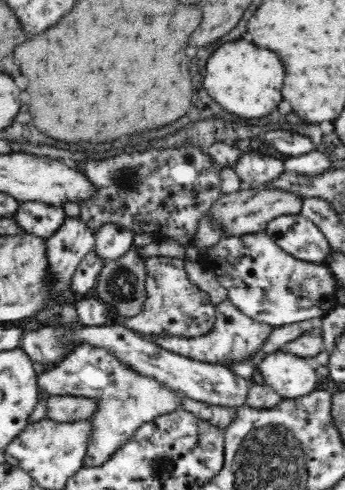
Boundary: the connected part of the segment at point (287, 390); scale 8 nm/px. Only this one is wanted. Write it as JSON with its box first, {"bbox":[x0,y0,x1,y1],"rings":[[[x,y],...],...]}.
{"bbox":[256,350,318,399],"rings":[[[284,350],[268,354],[256,368],[263,376],[264,384],[270,386],[283,399],[296,399],[317,388],[318,375],[315,373],[315,369],[307,364],[304,358],[299,358]]]}

